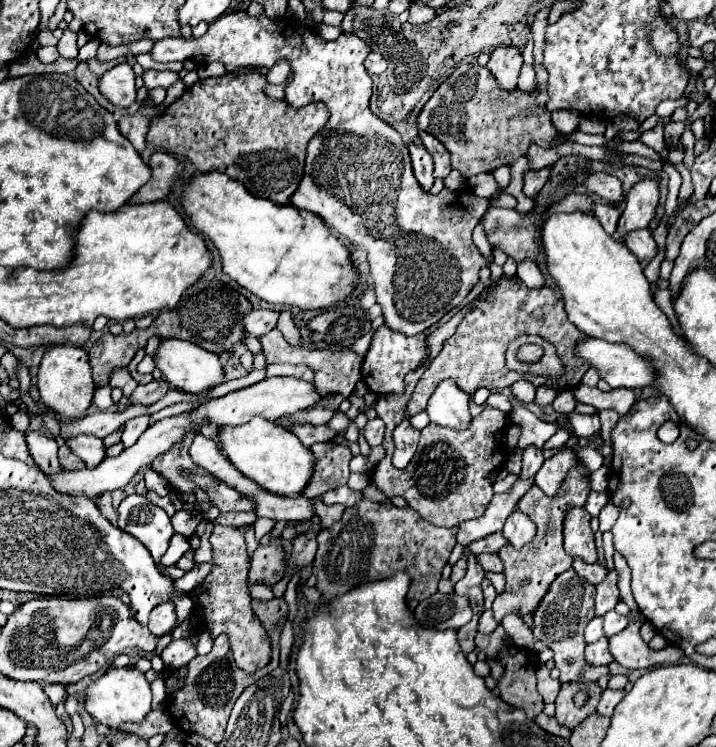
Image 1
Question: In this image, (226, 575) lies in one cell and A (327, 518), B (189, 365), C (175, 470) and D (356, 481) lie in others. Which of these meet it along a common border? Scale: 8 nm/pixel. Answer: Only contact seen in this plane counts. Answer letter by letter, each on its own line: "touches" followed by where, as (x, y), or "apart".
A: apart
B: apart
C: apart
D: apart

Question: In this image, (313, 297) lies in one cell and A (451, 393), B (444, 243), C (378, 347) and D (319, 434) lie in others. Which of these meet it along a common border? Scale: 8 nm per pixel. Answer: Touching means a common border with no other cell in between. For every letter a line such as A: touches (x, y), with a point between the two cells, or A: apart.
A: apart
B: touches (323, 222)
C: apart
D: apart

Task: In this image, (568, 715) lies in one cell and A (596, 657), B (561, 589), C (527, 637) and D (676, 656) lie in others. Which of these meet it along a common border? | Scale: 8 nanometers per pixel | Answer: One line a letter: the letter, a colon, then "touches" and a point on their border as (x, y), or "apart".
A: apart
B: touches (579, 680)
C: apart
D: apart

